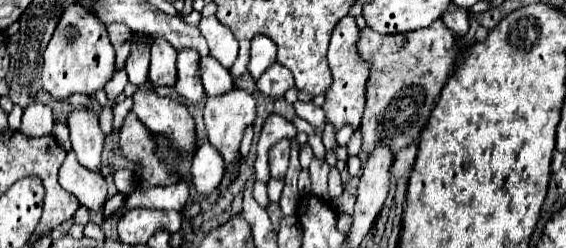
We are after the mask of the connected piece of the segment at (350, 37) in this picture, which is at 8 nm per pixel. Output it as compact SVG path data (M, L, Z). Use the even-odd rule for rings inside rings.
M344 17L330 39L330 49L328 49L328 63L334 75L334 83L328 89L326 95L326 103L324 103L324 113L330 119L330 123L334 125L334 129L340 129L344 125L350 125L352 129L358 129L360 125L360 117L364 111L364 103L366 103L366 81L368 81L368 71L370 71L370 63L360 59L356 43L360 39L360 29L354 21L354 17Z

